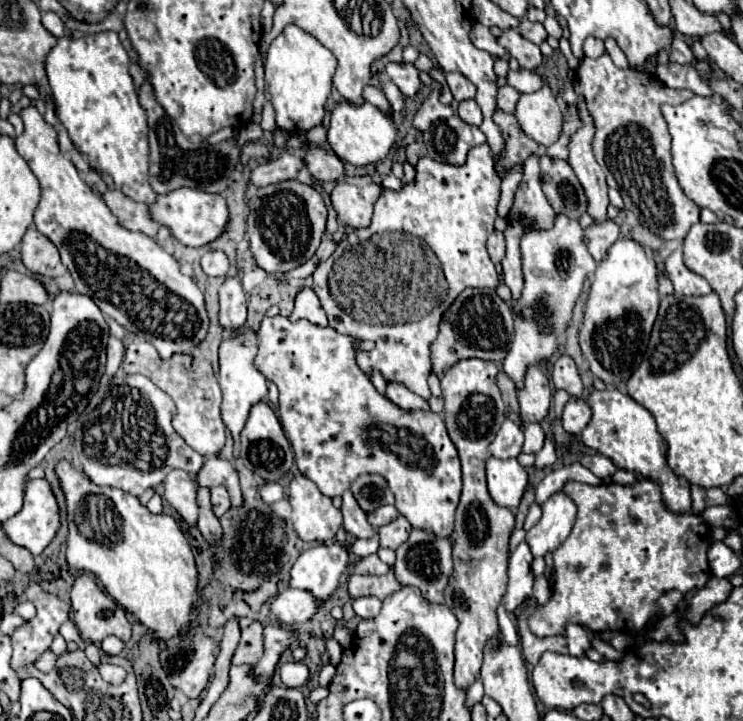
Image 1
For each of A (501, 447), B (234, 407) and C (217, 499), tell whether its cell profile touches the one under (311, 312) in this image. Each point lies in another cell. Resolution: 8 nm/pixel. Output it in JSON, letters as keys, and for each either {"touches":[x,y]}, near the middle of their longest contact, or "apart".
{"A":"apart","B":"apart","C":"apart"}

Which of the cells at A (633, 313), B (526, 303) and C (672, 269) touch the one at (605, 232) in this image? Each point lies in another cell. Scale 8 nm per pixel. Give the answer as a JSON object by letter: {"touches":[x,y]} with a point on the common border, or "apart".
{"A":{"touches":[609,248]},"B":{"touches":[591,255]},"C":"apart"}

